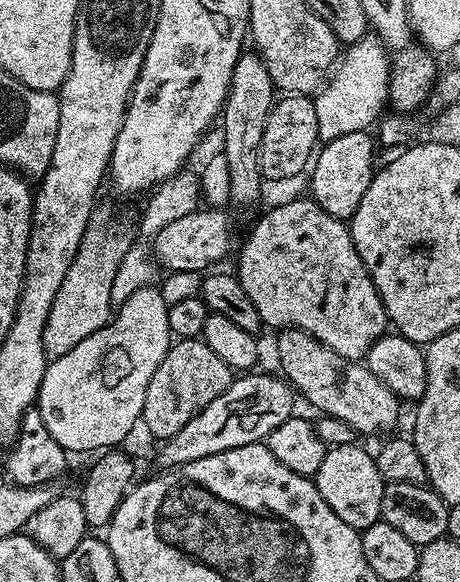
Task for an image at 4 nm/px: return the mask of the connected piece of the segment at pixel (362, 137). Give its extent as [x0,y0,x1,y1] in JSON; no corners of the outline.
[309,130,375,220]

